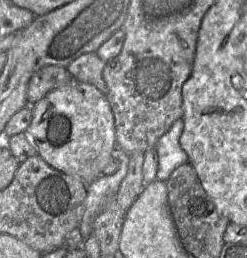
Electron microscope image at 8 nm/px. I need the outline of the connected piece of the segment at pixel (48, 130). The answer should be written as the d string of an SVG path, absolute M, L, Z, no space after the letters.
M73 79L68 85L52 90L30 107L33 117L25 133L47 164L87 185L103 176L103 169L109 163L117 145L114 115L104 93L92 84Z

